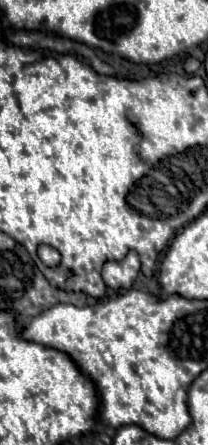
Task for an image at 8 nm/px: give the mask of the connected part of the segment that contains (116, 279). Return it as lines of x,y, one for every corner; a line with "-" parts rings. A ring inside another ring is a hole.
130,250
124,260
106,262
102,268
102,278
104,278
106,286
110,286
114,290
130,290
138,272
140,272
138,254
134,250

